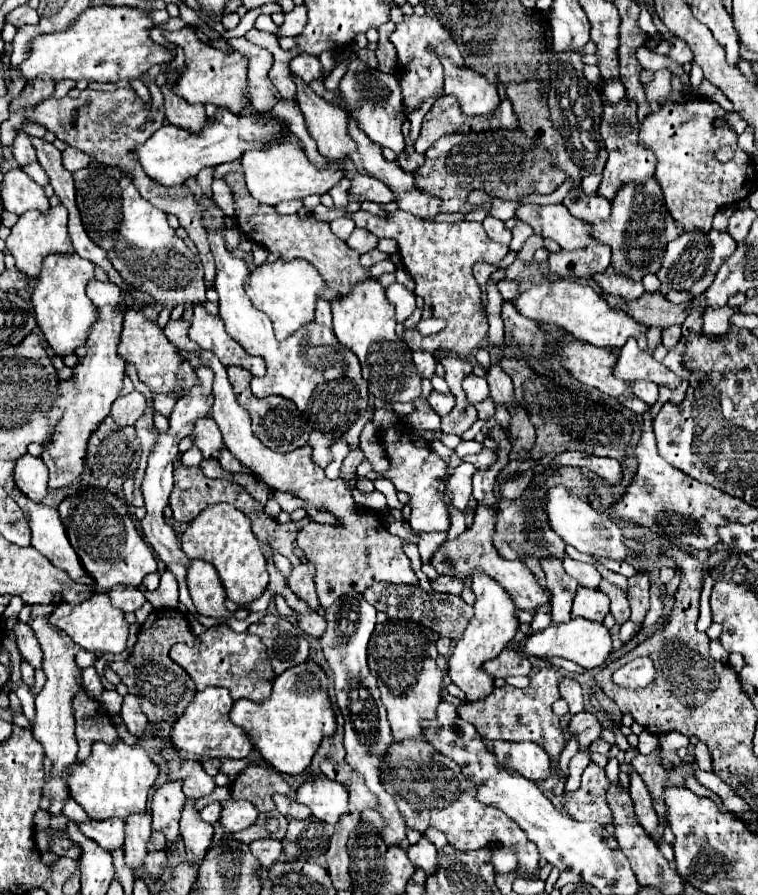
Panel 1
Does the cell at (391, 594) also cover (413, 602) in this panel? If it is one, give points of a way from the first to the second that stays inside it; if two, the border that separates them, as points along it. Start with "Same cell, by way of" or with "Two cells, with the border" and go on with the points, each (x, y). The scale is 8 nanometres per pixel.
Same cell, by way of (402, 599)

